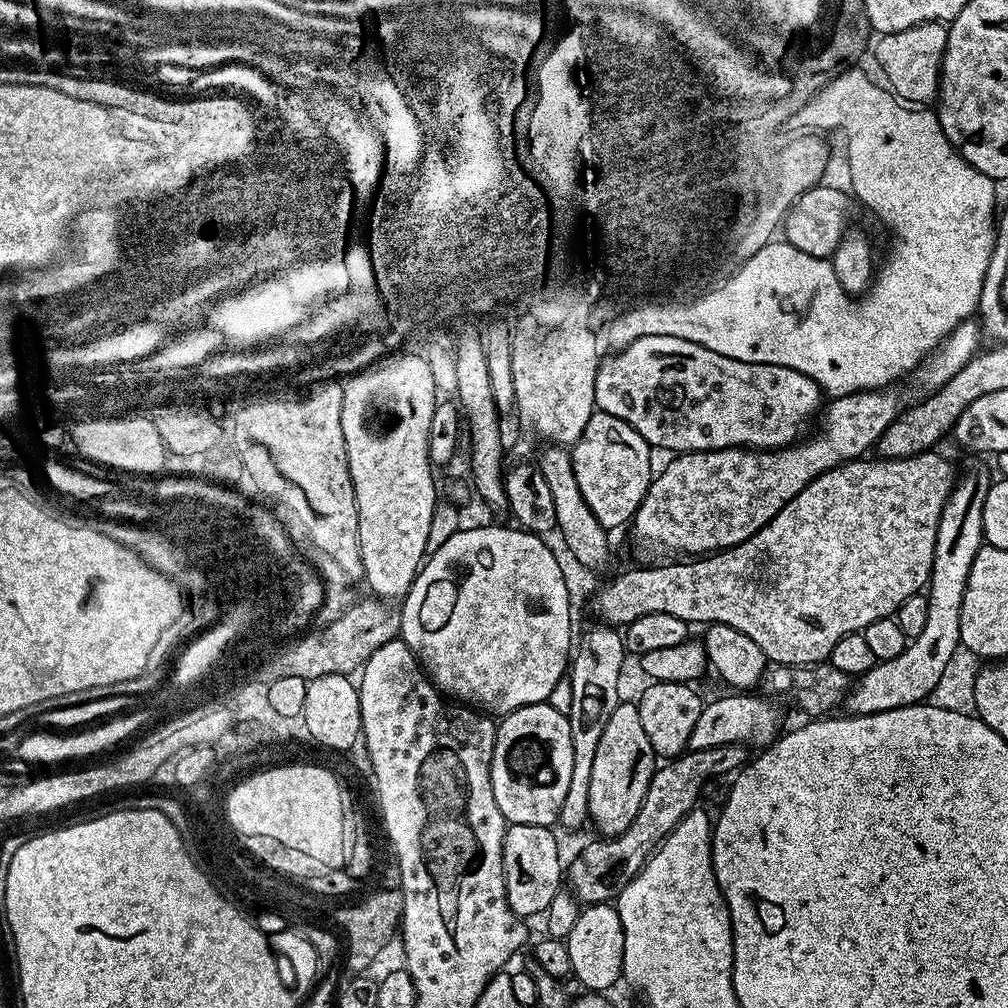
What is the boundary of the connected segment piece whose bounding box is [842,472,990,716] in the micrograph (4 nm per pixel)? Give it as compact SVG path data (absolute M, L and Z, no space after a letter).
M968 472L957 479L950 498L942 510L942 518L938 522L938 538L936 539L936 560L932 564L933 573L944 576L948 584L939 584L936 578L929 579L926 585L928 609L926 610L926 626L922 634L911 637L910 643L898 658L890 658L877 662L868 672L864 672L849 687L842 704L851 715L865 716L878 714L895 708L905 708L911 704L919 704L931 697L938 685L946 665L960 642L960 615L962 614L962 598L966 590L966 582L970 578L970 566L985 543L982 526L982 510L986 502L986 494L990 487L990 479L984 472Z

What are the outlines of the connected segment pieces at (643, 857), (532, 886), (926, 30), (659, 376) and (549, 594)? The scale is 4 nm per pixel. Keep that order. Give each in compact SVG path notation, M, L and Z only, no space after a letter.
M727 744L726 746L714 746L710 750L685 750L679 756L673 756L667 762L661 763L650 778L650 786L646 790L646 798L642 798L642 806L634 818L634 822L621 836L611 838L596 838L593 844L588 844L572 861L566 864L566 888L571 892L581 905L607 904L615 901L620 891L640 872L642 866L652 856L652 853L660 847L661 842L669 836L682 822L687 812L697 807L700 791L704 784L714 779L715 776L728 776L740 771L749 759L750 752L744 744Z
M508 824L504 829L502 845L502 866L506 882L506 898L521 918L539 917L548 911L554 894L562 890L562 860L560 864L560 844L555 831L529 824Z
M932 21L910 30L883 33L877 40L872 46L874 58L878 65L884 67L884 74L889 80L887 83L894 84L893 93L905 103L926 104L930 99L933 101L939 91L941 58L948 41L947 27L941 21Z
M651 336L650 338L638 338L634 342L630 342L626 348L619 349L612 357L601 359L600 369L596 372L596 381L594 382L594 398L596 399L595 407L599 411L606 414L614 414L614 418L622 418L622 422L626 422L634 430L638 430L638 434L642 434L642 438L653 449L665 448L668 454L679 454L685 452L710 452L717 451L719 448L743 448L747 446L749 449L763 450L763 449L777 449L783 448L785 445L790 445L801 435L800 431L804 428L804 423L811 418L812 415L819 413L822 408L822 393L815 382L806 374L802 374L798 370L790 370L786 366L778 366L777 364L751 364L750 362L738 362L738 358L726 358L726 354L714 354L714 350L706 350L706 346L698 346L698 342L686 342L686 338L670 338L669 336Z
M511 526L512 528L468 528L461 527L460 531L455 532L443 546L438 546L438 550L434 550L425 559L421 569L416 573L416 580L410 586L410 590L402 597L402 607L400 608L400 635L399 639L404 641L404 644L415 654L416 659L420 661L420 667L424 669L429 680L436 685L441 693L447 694L449 697L455 698L457 701L463 702L468 706L475 706L477 709L483 710L488 714L507 714L518 710L522 706L530 706L531 704L543 704L547 701L548 695L554 690L554 686L558 686L560 680L565 679L566 669L570 664L570 653L574 648L574 638L572 642L572 615L574 609L567 598L566 585L562 580L562 572L558 570L558 565L554 562L554 555L537 533L526 532L519 527Z

